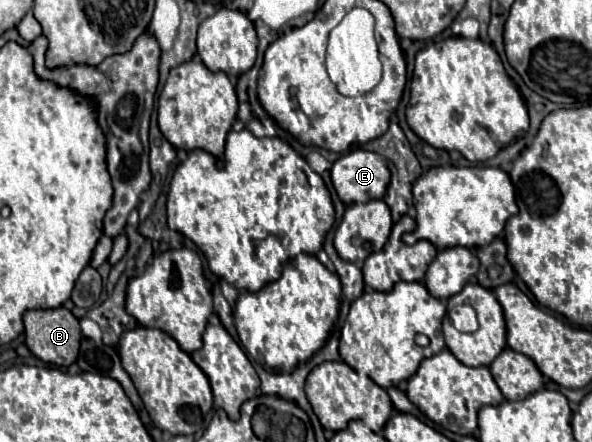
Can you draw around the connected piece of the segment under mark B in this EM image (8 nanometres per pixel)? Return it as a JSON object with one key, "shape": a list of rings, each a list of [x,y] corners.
{"shape":[[[64,306],[54,310],[28,310],[24,314],[24,326],[26,326],[26,346],[36,358],[40,358],[46,364],[54,364],[58,368],[68,368],[70,364],[74,364],[74,360],[78,358],[82,332],[78,320],[70,310],[66,310]]]}

